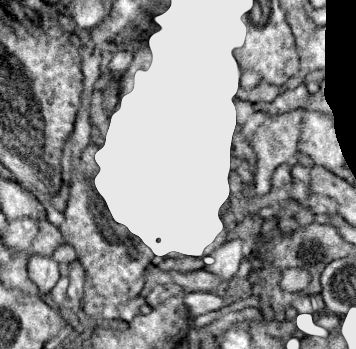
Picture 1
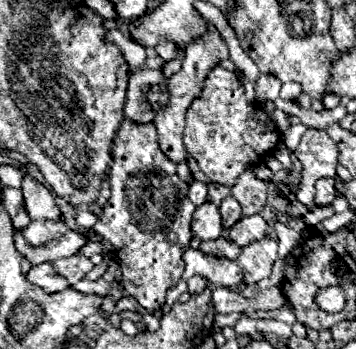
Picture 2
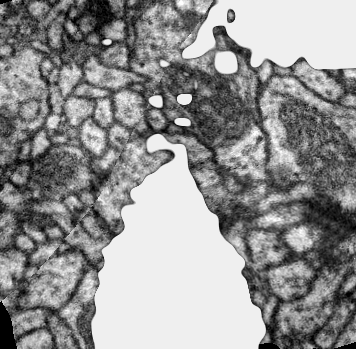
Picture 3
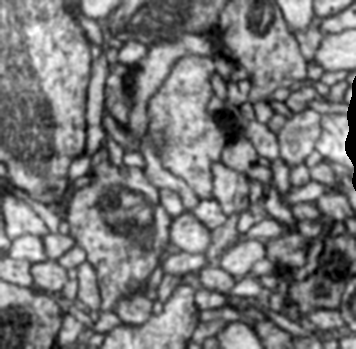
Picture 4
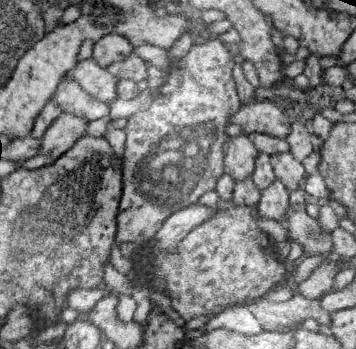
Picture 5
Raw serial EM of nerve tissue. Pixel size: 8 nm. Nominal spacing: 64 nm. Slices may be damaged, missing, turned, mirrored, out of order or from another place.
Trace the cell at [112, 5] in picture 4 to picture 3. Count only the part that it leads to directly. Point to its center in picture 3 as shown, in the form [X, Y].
[288, 280]

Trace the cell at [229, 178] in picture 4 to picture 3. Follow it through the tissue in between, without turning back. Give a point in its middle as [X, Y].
[92, 137]

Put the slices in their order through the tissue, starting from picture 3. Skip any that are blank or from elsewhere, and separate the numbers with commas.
3, 5, 2, 1, 4

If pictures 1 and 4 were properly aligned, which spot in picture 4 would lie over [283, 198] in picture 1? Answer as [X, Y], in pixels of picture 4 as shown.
[303, 200]

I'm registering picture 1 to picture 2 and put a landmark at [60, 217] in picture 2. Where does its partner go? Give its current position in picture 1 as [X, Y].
[32, 212]

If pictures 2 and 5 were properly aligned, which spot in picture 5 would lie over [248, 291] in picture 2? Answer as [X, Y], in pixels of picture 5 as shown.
[303, 122]

